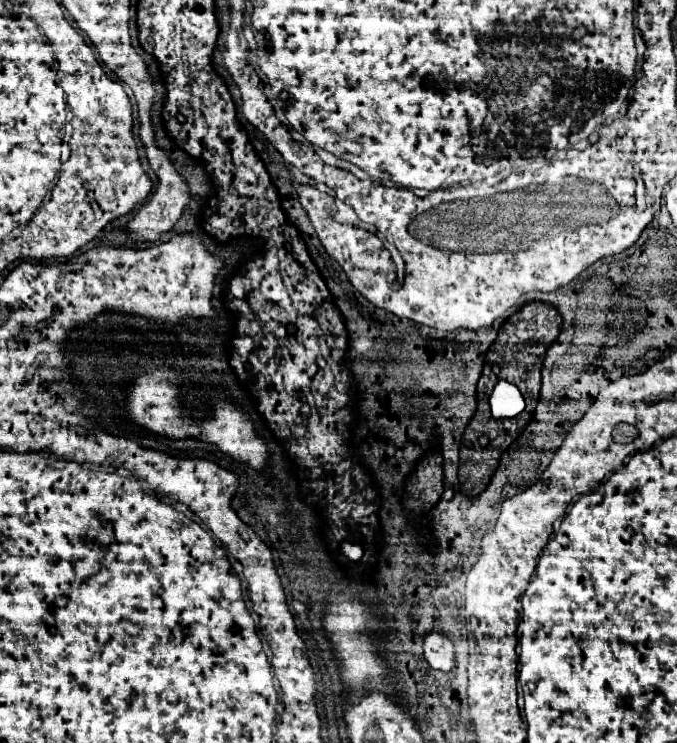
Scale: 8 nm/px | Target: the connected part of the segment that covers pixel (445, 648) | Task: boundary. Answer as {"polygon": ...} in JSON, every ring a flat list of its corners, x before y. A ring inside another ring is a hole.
{"polygon":[[431,630,425,636,425,660,431,668,449,672,453,668,453,644,441,630]]}

